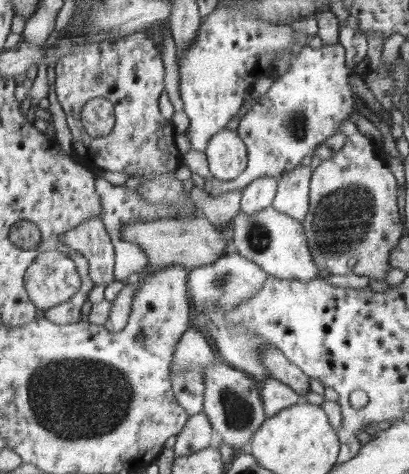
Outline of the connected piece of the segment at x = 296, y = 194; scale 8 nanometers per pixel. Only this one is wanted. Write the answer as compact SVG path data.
M299 166L281 176L278 195L272 204L278 211L302 223L310 211L311 170L309 166Z

